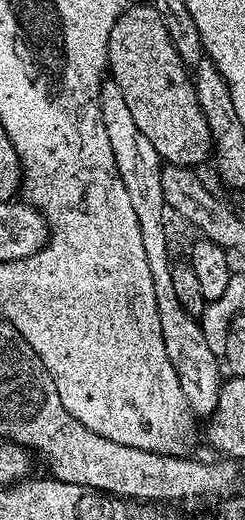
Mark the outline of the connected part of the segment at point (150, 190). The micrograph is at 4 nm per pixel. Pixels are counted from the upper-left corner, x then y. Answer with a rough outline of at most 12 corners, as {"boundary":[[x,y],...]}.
{"boundary":[[114,79],[101,121],[141,225],[165,353],[192,416],[210,417],[220,356],[173,290],[165,164]]}

